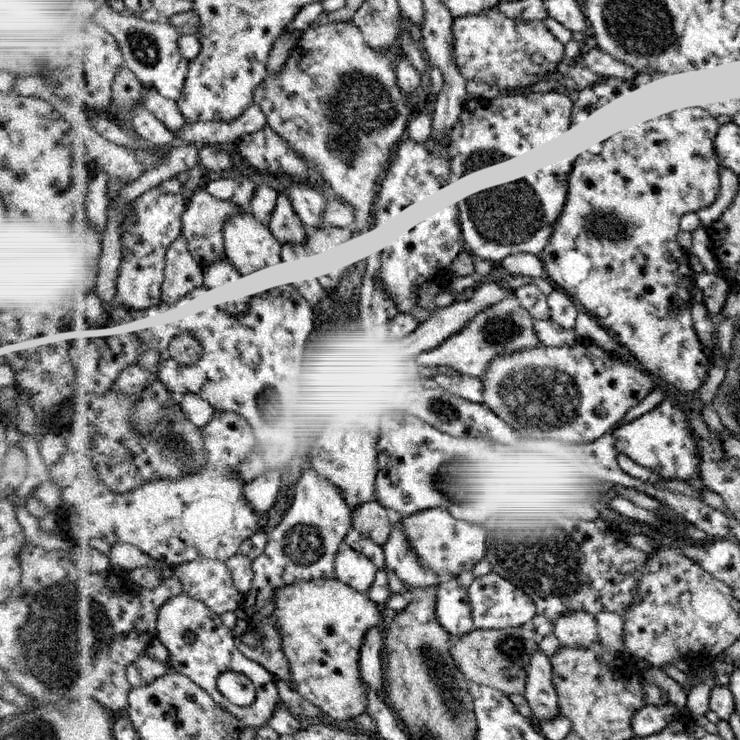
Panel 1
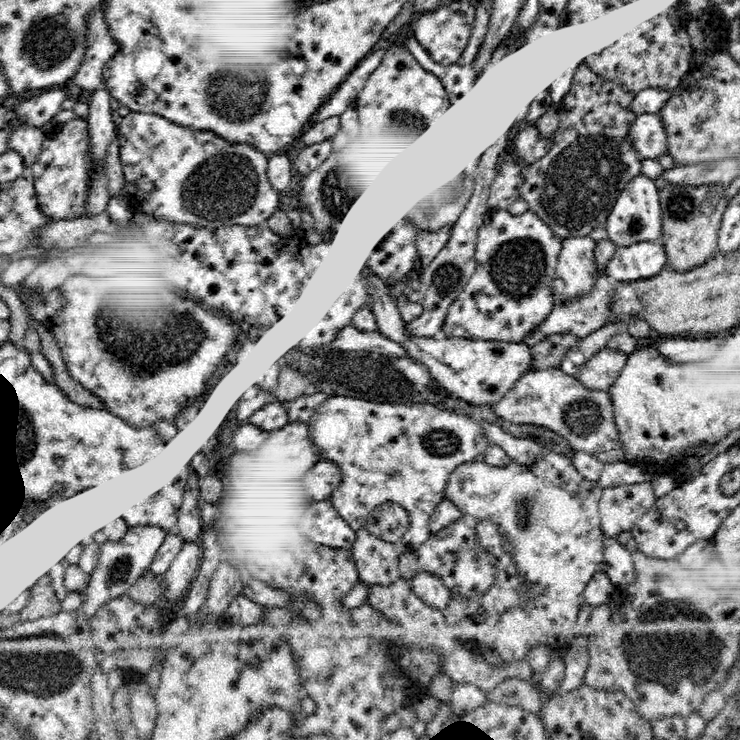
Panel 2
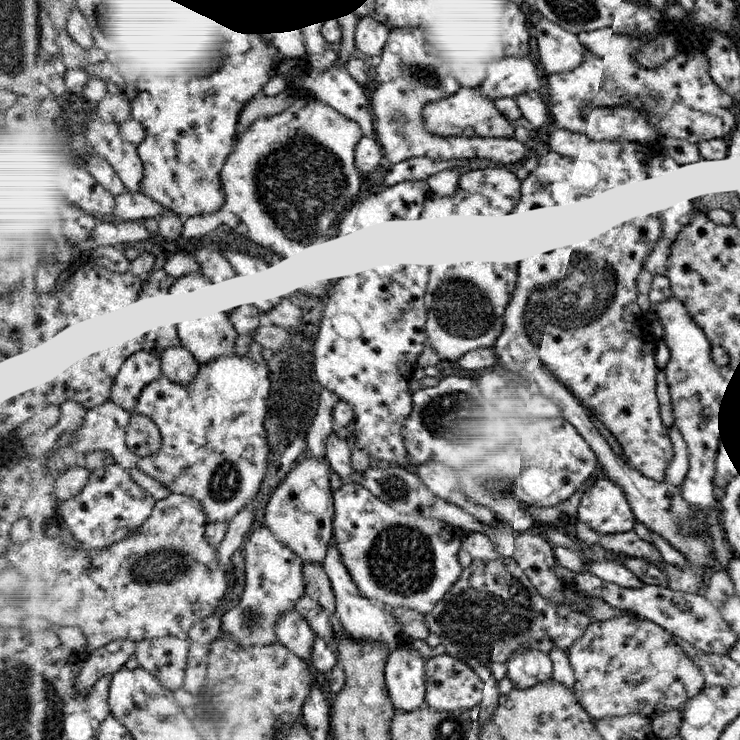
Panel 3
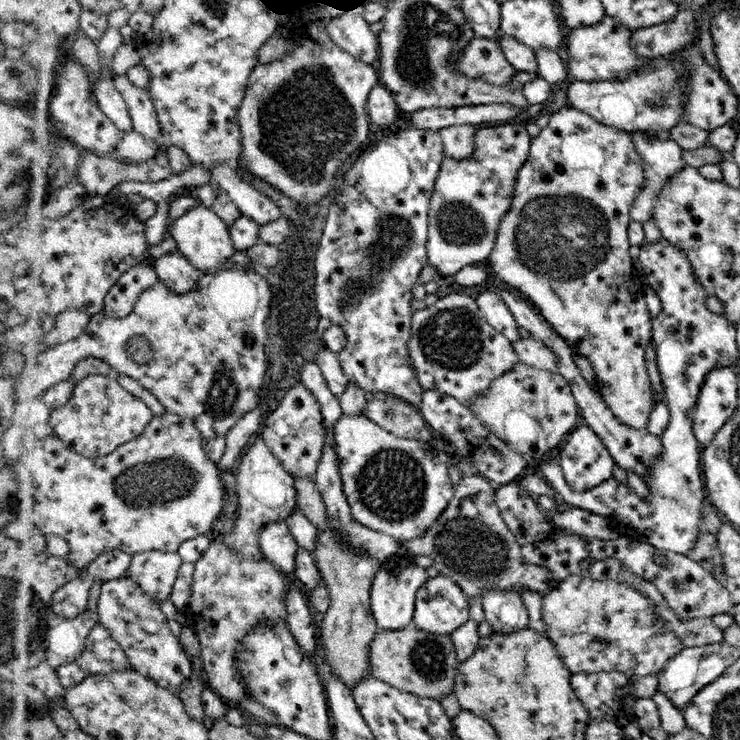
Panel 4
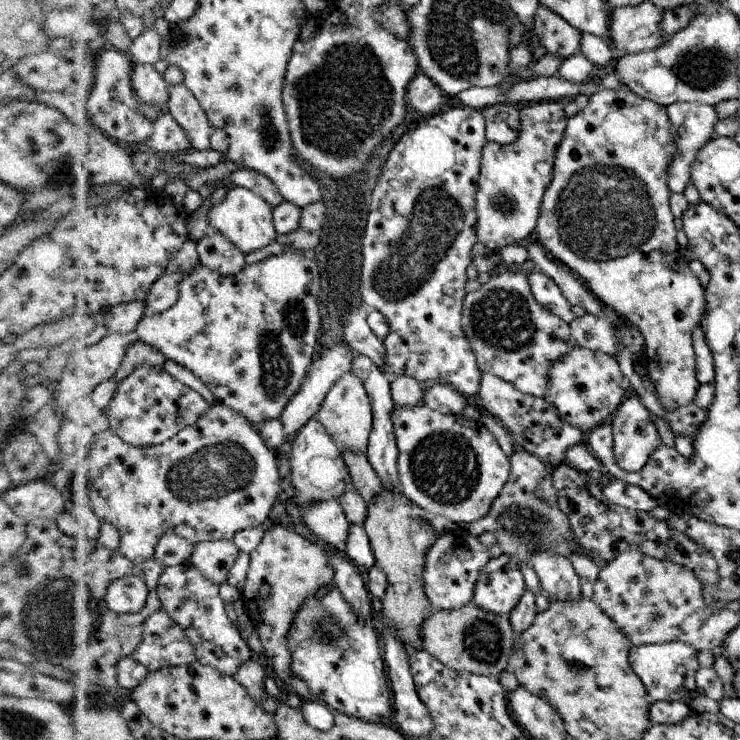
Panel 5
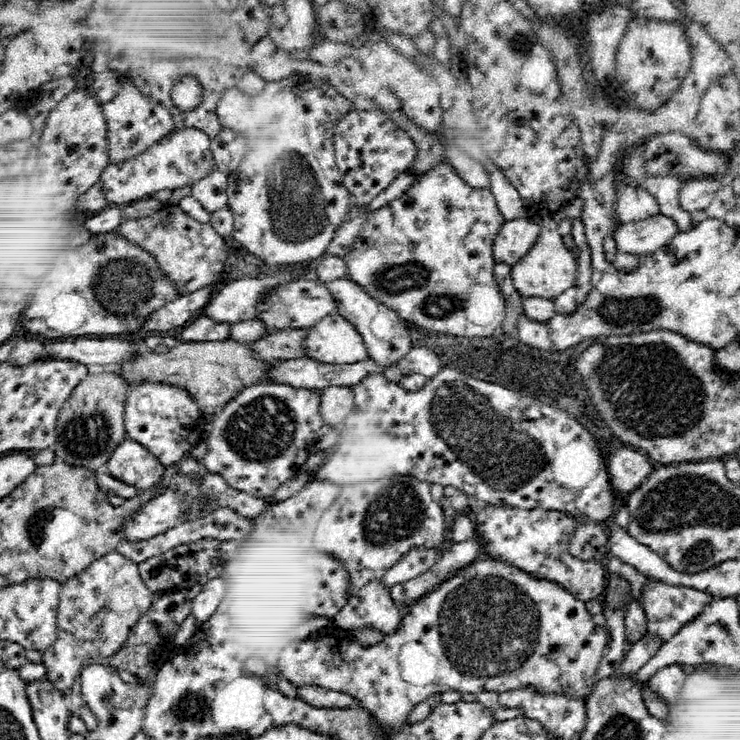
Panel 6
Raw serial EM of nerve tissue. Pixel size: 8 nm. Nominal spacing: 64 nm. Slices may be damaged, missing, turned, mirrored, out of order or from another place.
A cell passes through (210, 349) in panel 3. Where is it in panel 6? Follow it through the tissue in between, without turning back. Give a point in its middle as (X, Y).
(548, 271)

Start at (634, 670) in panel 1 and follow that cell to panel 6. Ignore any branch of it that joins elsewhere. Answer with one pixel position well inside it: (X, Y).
(53, 526)

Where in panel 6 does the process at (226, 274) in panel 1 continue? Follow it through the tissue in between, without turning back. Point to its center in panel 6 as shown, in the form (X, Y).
(513, 241)

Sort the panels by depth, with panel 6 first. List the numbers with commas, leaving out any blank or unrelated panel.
6, 5, 4, 3, 2, 1

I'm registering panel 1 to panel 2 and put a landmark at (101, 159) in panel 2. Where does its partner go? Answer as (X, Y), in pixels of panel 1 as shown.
(520, 77)

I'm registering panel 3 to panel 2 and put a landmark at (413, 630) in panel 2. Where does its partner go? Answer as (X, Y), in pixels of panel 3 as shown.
(38, 461)

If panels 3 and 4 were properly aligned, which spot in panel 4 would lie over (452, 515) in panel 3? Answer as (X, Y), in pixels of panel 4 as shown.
(445, 440)

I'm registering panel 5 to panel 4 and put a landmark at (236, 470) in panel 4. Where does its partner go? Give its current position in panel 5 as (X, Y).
(289, 457)

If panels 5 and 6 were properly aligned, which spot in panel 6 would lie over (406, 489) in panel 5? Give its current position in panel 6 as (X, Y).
(247, 387)

